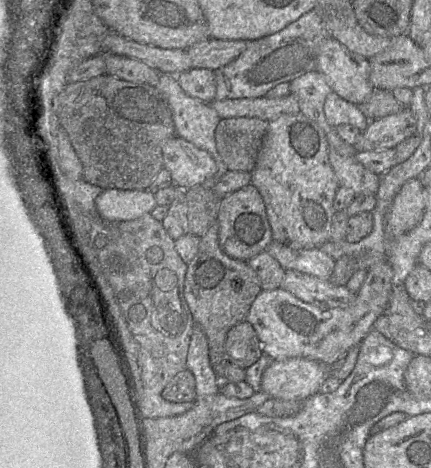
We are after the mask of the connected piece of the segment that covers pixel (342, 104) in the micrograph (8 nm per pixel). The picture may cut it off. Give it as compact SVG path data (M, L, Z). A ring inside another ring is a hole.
M333 90L325 100L324 113L328 124L332 127L352 125L364 132L370 124L370 120L364 116L360 106L346 101Z

